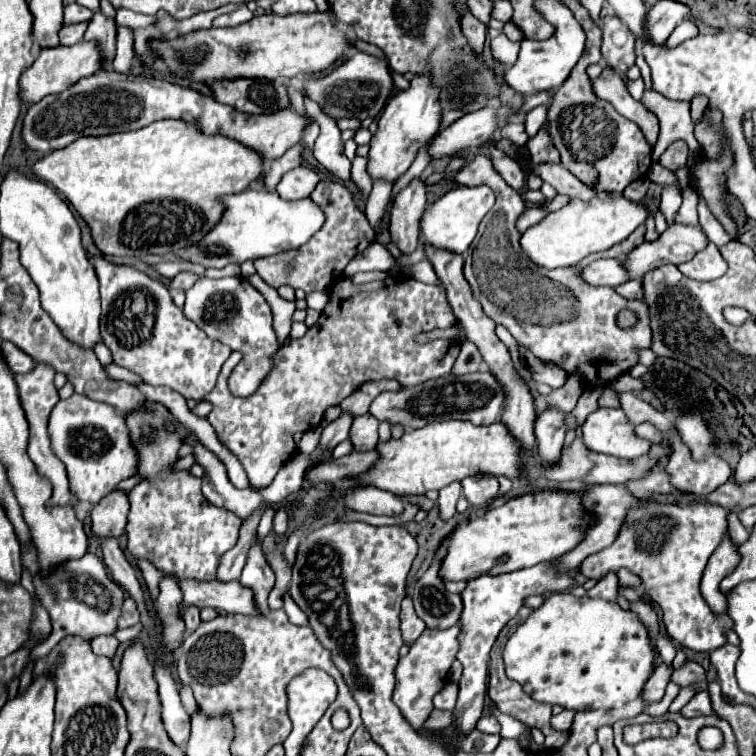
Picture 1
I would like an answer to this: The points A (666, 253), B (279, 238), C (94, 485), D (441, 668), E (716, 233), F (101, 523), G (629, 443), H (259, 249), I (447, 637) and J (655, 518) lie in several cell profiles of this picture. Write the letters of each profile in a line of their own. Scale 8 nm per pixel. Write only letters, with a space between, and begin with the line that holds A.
A
B H
C
D I
E
F
G
J

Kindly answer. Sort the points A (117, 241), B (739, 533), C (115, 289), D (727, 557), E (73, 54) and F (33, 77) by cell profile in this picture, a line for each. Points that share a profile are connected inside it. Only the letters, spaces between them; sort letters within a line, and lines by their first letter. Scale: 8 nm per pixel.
A
B
C
D
E F

